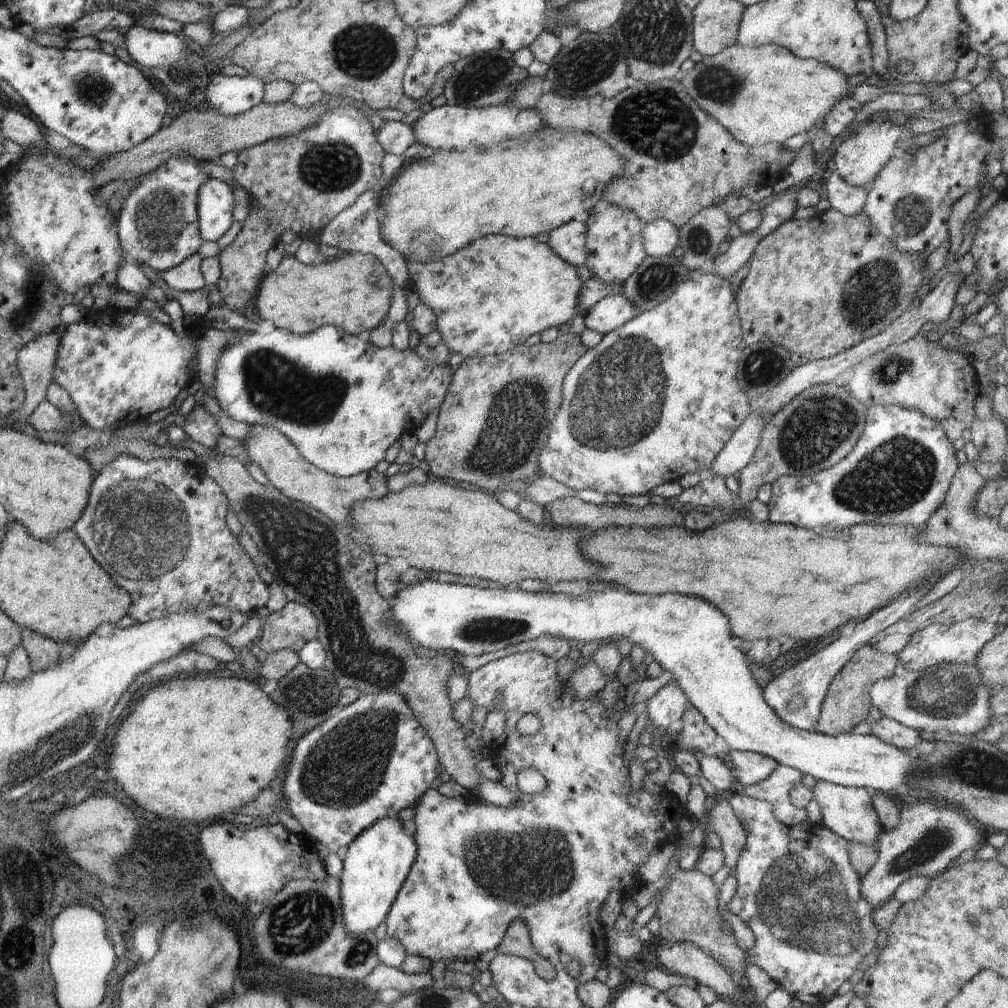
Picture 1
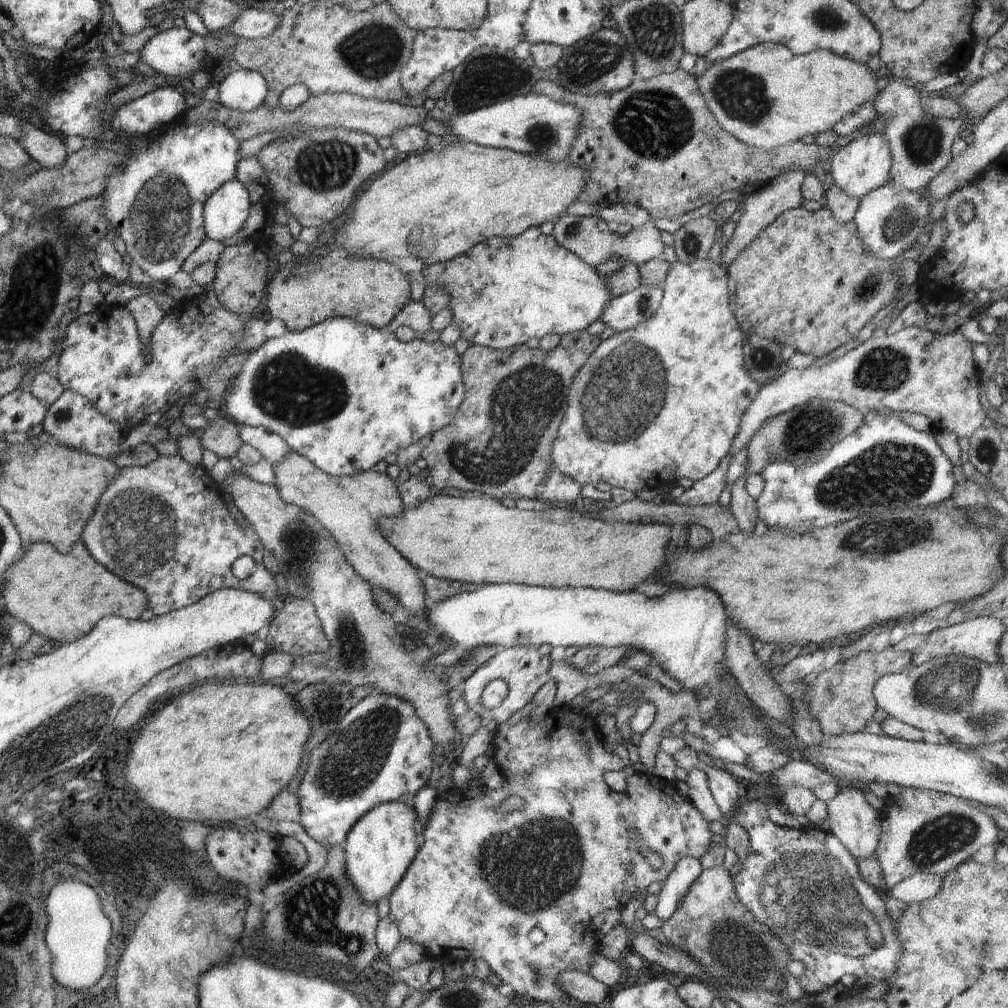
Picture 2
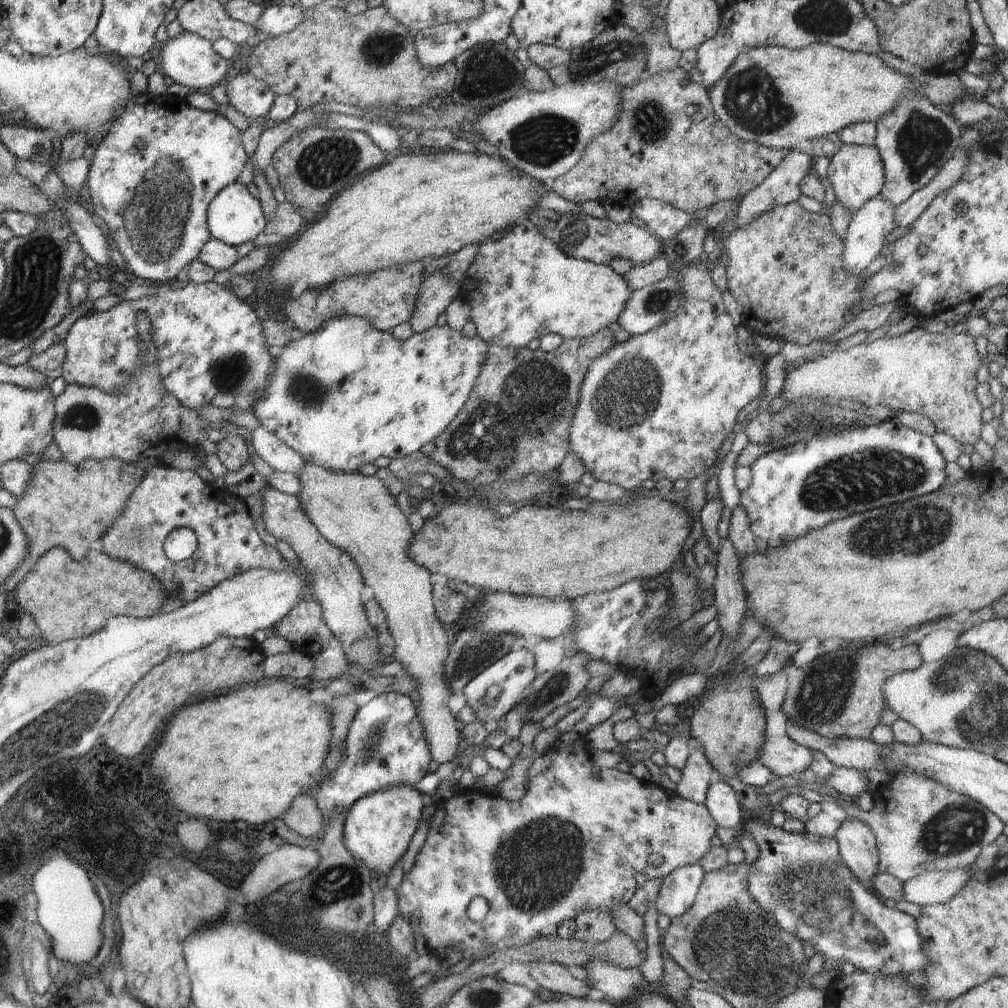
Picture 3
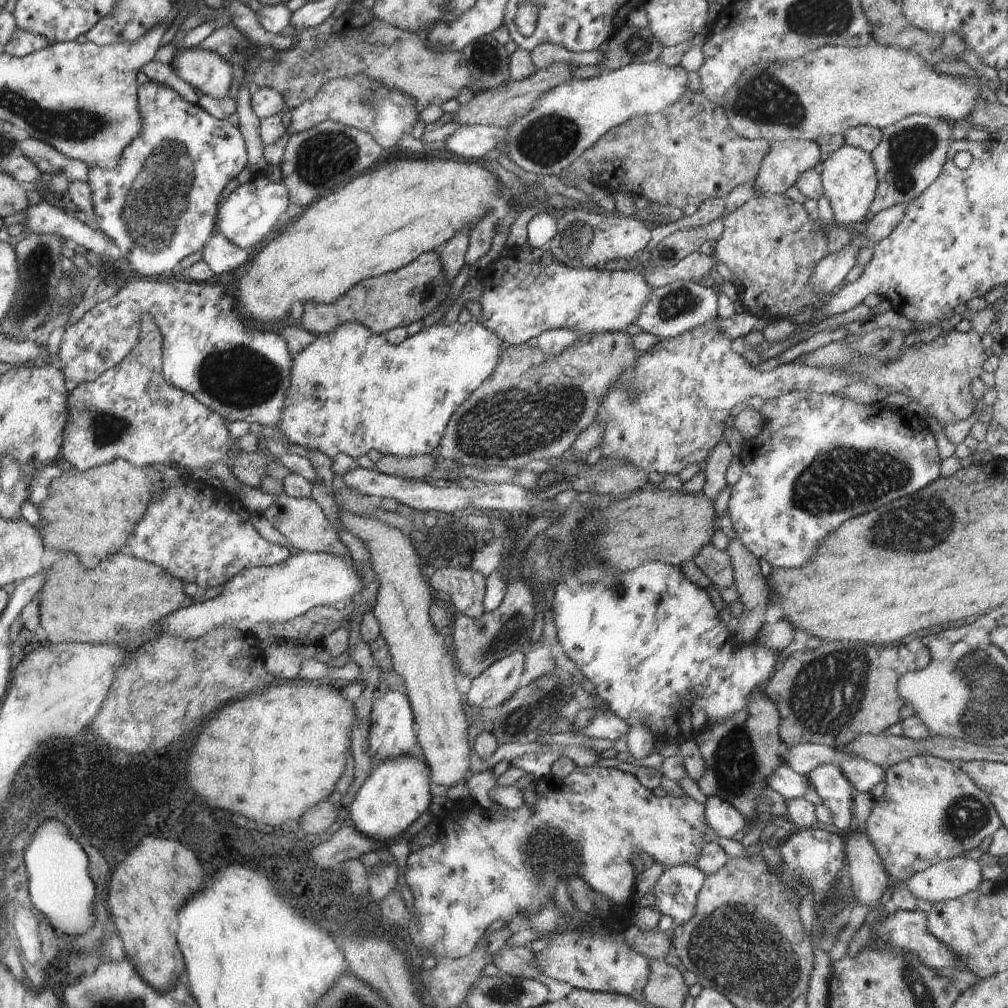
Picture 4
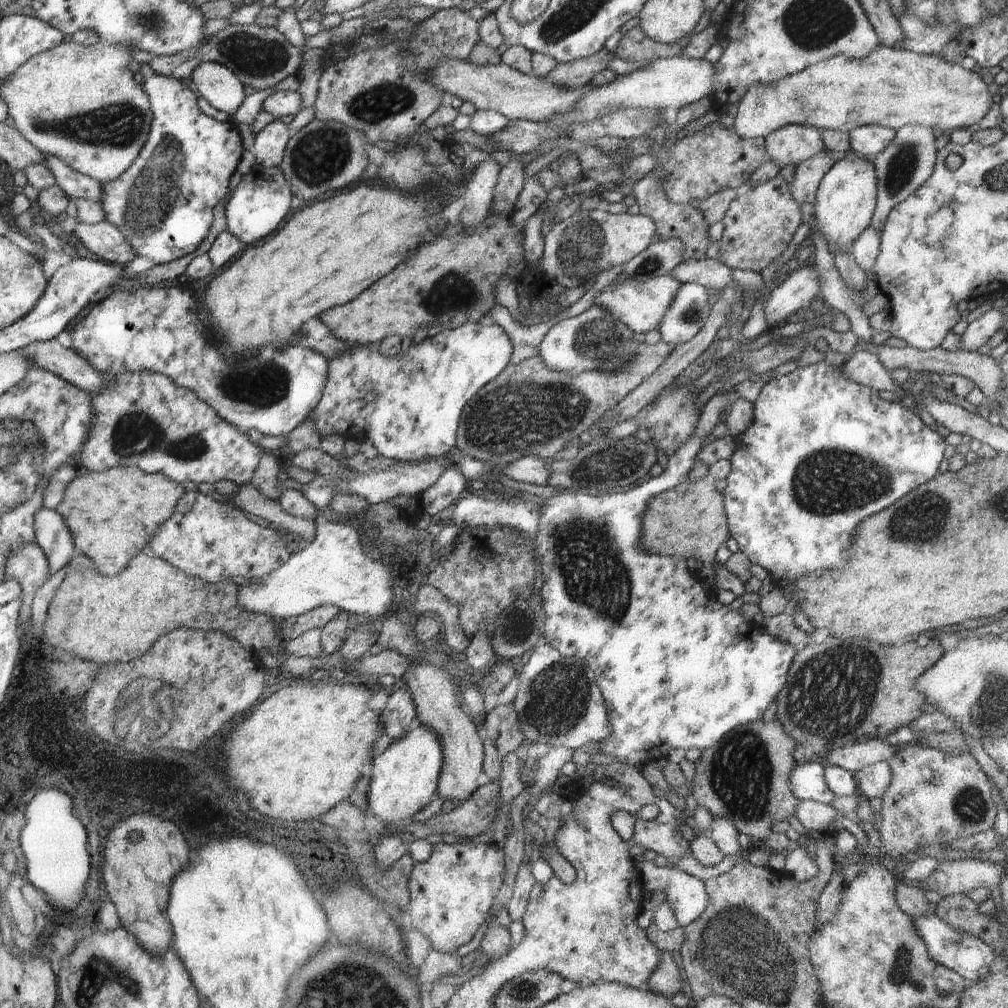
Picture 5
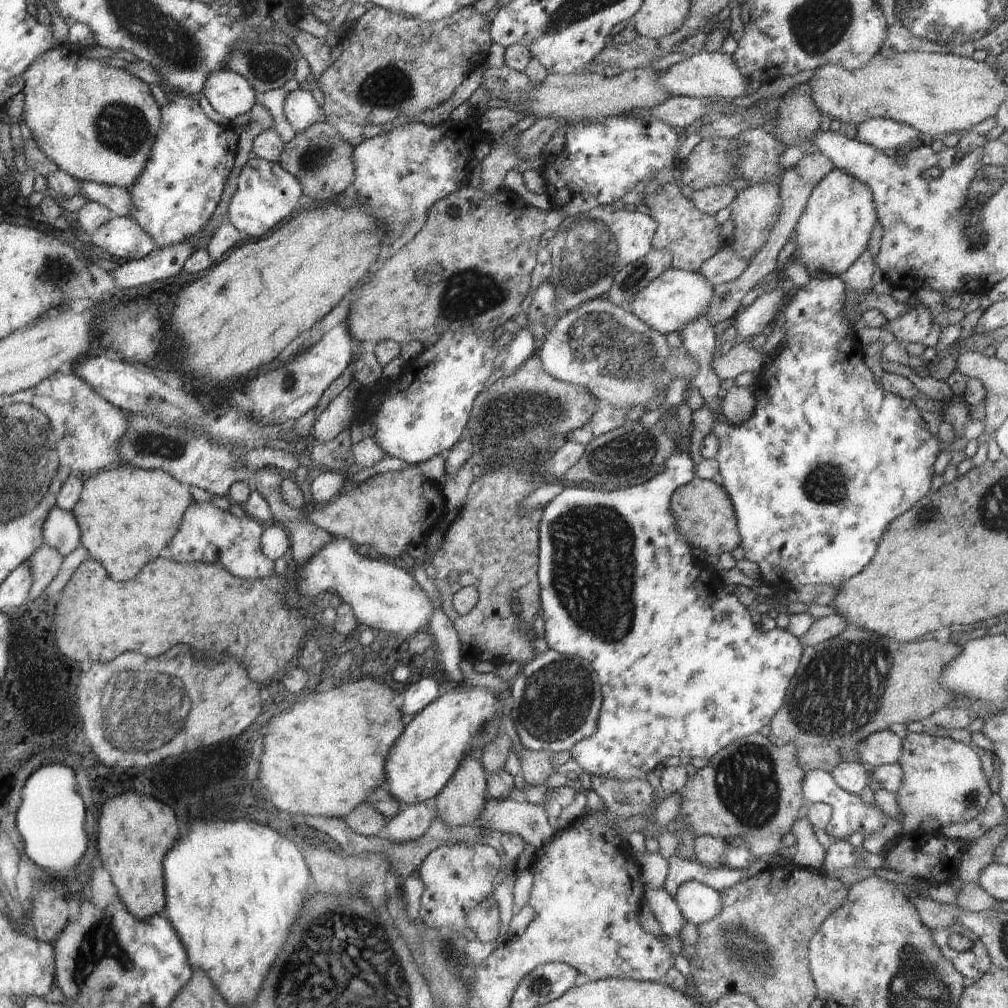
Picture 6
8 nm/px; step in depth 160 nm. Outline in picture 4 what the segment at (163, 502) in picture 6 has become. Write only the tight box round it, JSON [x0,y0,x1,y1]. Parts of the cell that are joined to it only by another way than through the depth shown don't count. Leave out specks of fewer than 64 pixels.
[35,459,180,569]

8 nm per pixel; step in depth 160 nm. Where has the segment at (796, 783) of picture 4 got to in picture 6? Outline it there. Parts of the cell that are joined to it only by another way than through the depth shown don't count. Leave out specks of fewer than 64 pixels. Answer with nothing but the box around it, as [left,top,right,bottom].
[801,770,890,841]

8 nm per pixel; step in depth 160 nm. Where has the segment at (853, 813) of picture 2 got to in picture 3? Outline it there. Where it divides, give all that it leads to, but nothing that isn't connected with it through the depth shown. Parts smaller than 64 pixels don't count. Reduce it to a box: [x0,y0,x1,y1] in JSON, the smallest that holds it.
[836,818,880,880]

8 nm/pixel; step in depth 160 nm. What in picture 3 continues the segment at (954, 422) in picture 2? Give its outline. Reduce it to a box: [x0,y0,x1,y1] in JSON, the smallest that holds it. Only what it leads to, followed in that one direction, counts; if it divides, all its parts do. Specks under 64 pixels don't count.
[781,327,984,445]

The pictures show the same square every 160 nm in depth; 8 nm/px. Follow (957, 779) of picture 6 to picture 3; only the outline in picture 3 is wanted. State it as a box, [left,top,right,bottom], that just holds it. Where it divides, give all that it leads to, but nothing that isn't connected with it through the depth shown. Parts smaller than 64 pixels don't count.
[844,773,1005,883]

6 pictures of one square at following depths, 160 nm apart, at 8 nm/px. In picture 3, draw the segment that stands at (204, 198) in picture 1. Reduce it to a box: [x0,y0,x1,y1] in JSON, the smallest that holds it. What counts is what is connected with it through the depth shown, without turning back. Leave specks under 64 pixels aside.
[207,181,268,247]

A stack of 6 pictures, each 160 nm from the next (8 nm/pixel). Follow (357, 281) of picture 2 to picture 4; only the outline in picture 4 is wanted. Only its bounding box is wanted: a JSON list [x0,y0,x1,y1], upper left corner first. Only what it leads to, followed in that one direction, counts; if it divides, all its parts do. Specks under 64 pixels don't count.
[298,251,450,335]

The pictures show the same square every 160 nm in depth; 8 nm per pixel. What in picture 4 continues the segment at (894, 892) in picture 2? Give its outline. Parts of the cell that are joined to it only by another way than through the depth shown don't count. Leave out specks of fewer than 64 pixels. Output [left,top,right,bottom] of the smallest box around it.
[904,857,982,904]

